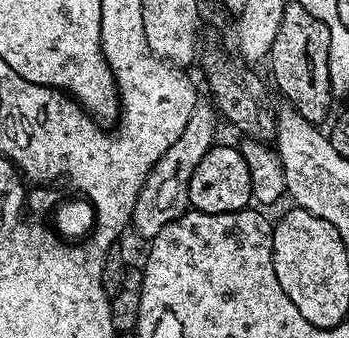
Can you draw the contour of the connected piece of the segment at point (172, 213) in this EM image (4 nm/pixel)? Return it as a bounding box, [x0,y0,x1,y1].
[130,101,217,241]

